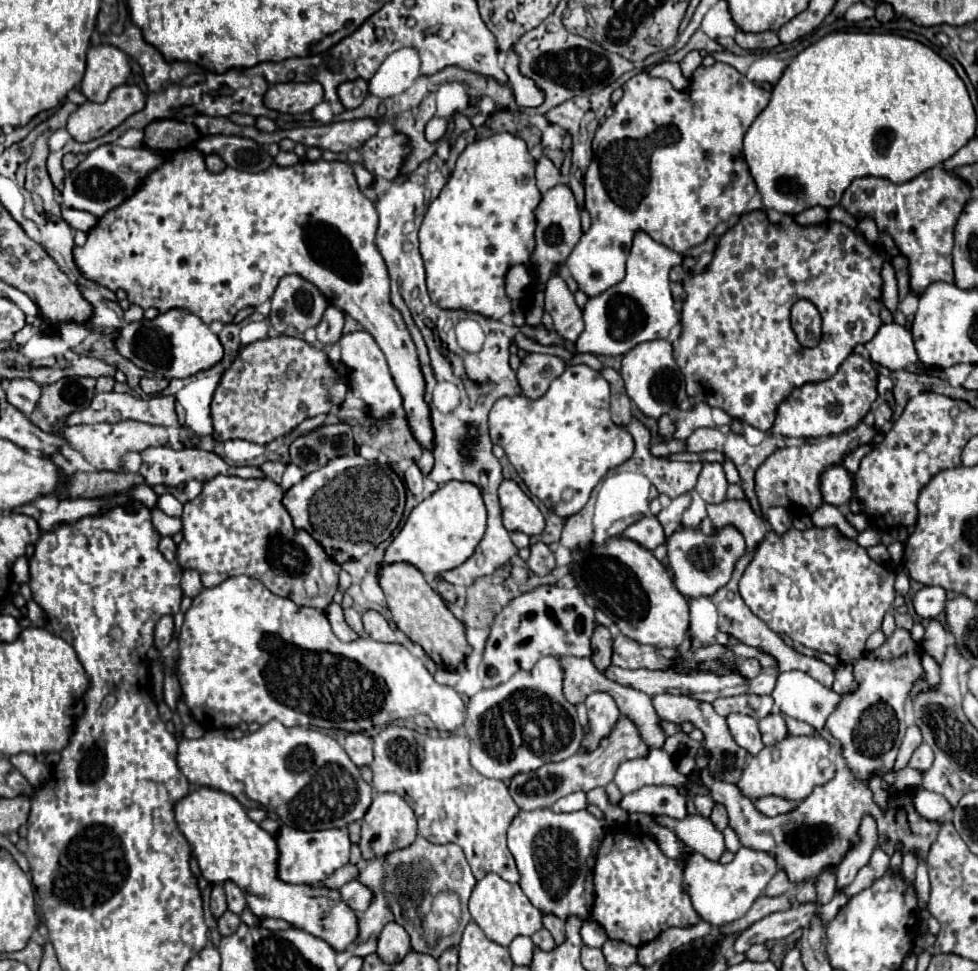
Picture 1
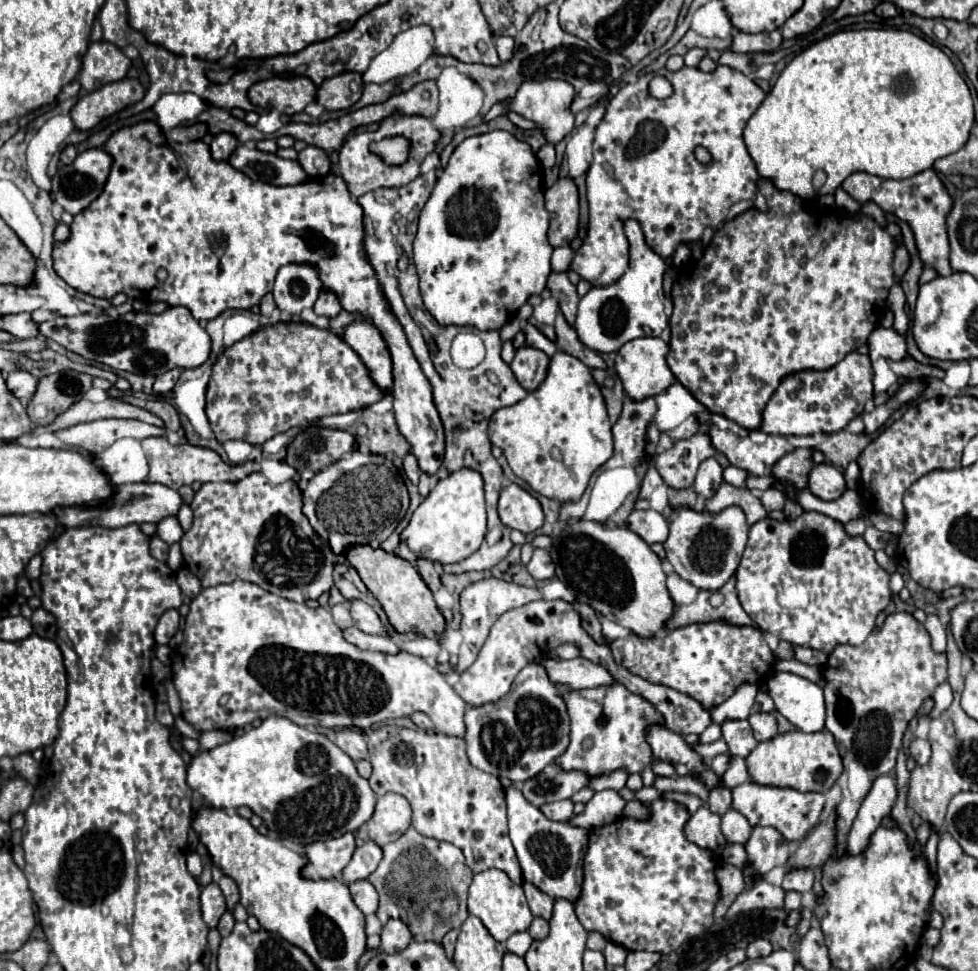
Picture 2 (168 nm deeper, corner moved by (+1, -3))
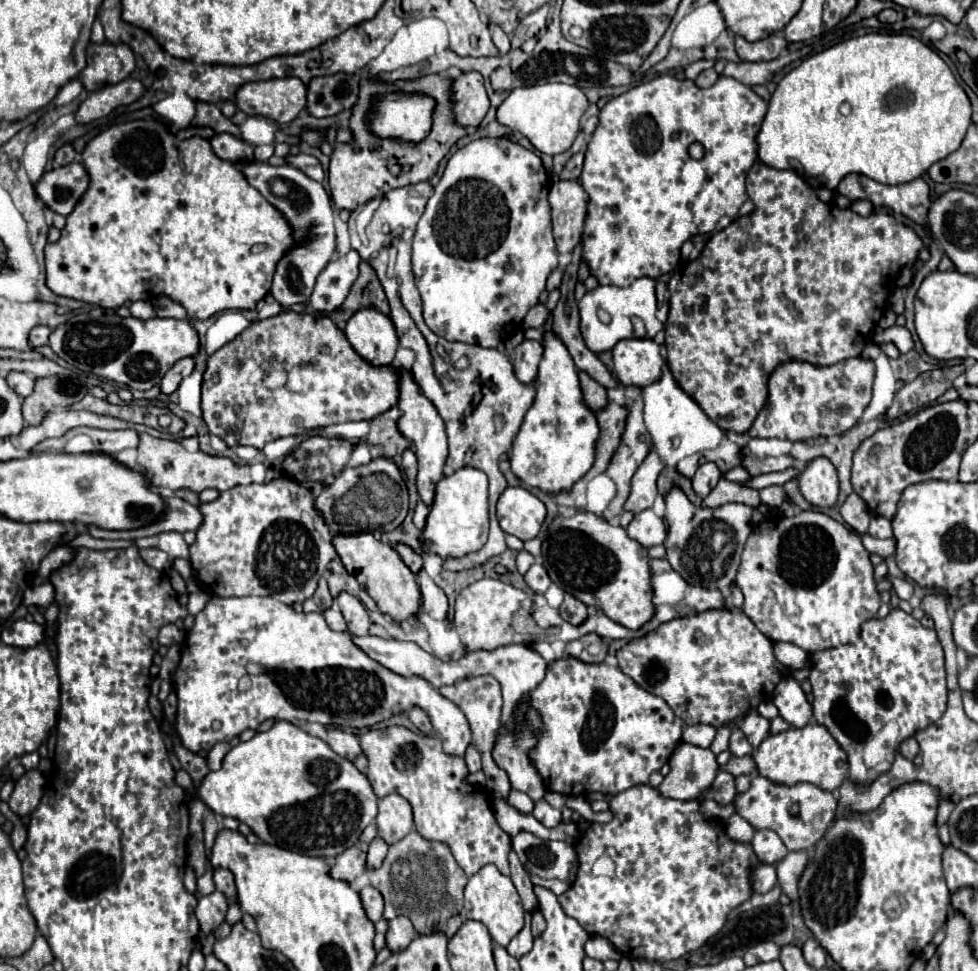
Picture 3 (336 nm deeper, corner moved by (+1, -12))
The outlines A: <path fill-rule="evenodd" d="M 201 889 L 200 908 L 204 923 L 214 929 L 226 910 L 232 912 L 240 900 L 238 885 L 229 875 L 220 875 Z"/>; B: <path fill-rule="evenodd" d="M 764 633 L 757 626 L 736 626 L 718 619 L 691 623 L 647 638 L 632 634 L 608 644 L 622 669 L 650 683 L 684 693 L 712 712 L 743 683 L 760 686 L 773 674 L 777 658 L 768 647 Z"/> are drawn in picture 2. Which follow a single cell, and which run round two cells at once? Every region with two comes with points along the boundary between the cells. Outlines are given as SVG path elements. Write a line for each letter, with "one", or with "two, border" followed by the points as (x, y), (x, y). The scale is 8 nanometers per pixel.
A: two, border (216, 879), (215, 881), (224, 897), (227, 909)
B: one

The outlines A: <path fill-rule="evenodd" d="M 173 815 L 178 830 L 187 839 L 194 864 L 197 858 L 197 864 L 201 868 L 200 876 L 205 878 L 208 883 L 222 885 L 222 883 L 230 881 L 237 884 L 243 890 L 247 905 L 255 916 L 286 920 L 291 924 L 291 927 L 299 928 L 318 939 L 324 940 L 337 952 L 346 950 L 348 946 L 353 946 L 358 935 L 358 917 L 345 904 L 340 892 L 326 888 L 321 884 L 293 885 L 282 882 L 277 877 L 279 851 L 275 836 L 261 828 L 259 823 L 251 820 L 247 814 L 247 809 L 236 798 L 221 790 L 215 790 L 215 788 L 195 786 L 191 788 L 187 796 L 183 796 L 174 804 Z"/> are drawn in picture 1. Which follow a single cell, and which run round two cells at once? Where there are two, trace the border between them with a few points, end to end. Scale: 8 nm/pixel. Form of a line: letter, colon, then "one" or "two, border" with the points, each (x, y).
A: one

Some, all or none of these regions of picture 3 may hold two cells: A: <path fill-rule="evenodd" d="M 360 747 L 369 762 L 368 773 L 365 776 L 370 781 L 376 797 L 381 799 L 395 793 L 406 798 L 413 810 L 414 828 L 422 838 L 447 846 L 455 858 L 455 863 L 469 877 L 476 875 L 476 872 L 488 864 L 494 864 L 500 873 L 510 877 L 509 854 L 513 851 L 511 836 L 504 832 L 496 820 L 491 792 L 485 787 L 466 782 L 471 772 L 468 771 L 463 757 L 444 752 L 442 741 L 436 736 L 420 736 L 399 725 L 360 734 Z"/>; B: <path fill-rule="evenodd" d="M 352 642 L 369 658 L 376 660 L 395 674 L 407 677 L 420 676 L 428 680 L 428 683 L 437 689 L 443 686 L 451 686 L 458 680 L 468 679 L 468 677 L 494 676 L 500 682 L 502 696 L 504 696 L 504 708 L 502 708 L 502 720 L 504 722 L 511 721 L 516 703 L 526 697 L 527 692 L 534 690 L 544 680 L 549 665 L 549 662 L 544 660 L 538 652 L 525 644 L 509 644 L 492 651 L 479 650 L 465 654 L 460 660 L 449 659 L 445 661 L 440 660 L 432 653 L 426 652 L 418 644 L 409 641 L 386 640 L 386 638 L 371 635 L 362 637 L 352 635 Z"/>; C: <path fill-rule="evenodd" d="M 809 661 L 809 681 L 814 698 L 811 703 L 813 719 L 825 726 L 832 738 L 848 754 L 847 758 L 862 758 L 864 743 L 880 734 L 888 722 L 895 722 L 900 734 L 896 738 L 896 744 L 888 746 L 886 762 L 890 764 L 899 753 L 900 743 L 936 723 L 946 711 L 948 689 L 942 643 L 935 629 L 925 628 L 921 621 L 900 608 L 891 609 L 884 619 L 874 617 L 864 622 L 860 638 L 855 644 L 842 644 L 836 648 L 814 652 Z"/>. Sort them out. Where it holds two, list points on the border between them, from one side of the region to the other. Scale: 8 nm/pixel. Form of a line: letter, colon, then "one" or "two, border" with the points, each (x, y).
A: one
B: one
C: one

